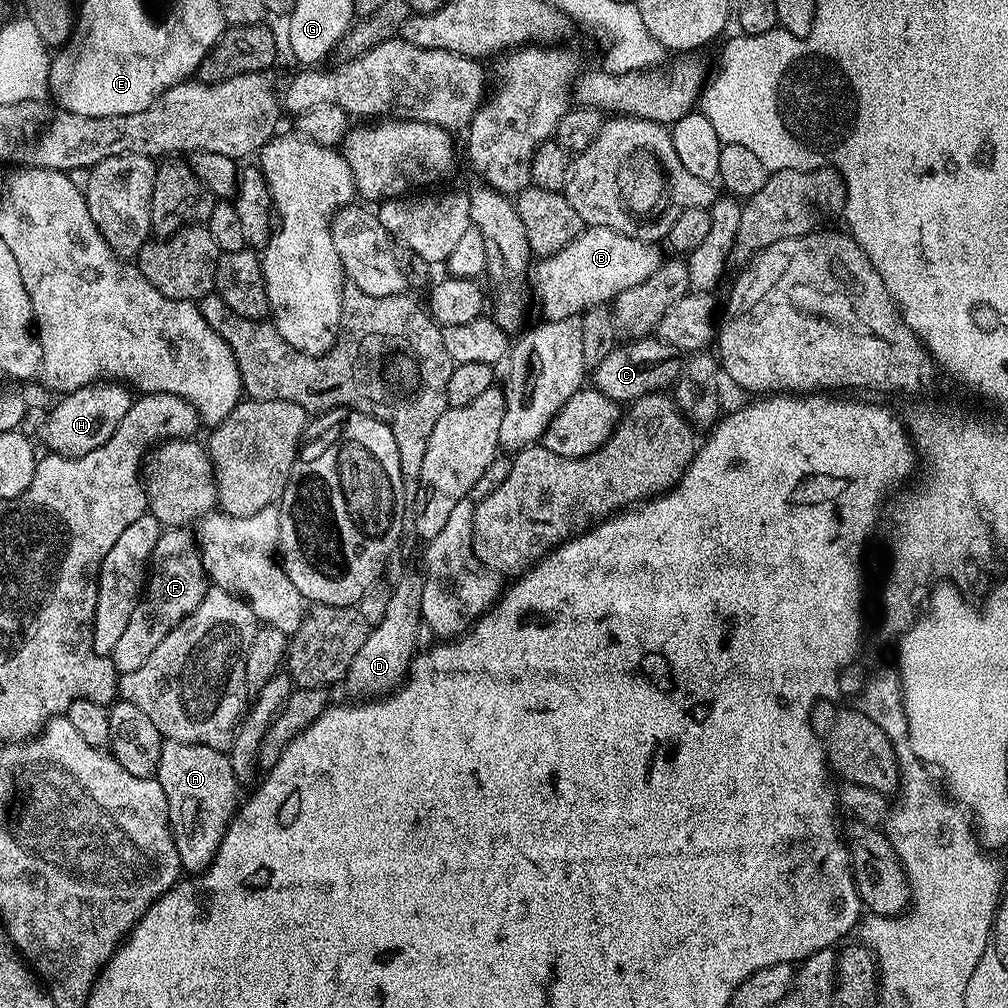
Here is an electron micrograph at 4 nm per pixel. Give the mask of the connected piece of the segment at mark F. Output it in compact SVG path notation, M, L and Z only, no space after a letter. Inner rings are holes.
M169 528L162 532L154 546L148 572L142 599L110 655L112 664L121 675L138 670L158 648L159 642L166 638L166 634L196 610L210 590L195 535L186 528Z

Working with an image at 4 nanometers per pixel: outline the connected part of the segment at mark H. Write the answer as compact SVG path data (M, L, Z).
M97 382L63 393L57 399L60 401L51 405L45 420L42 431L42 439L48 447L45 449L58 456L81 456L98 450L98 446L106 446L114 430L118 430L118 422L126 418L126 410L130 410L133 399L133 393L120 382Z

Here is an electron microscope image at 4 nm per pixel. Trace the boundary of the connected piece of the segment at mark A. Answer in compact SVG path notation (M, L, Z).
M165 740L154 778L166 794L168 821L180 867L185 873L199 874L216 857L228 824L236 815L238 781L232 761L219 748Z

